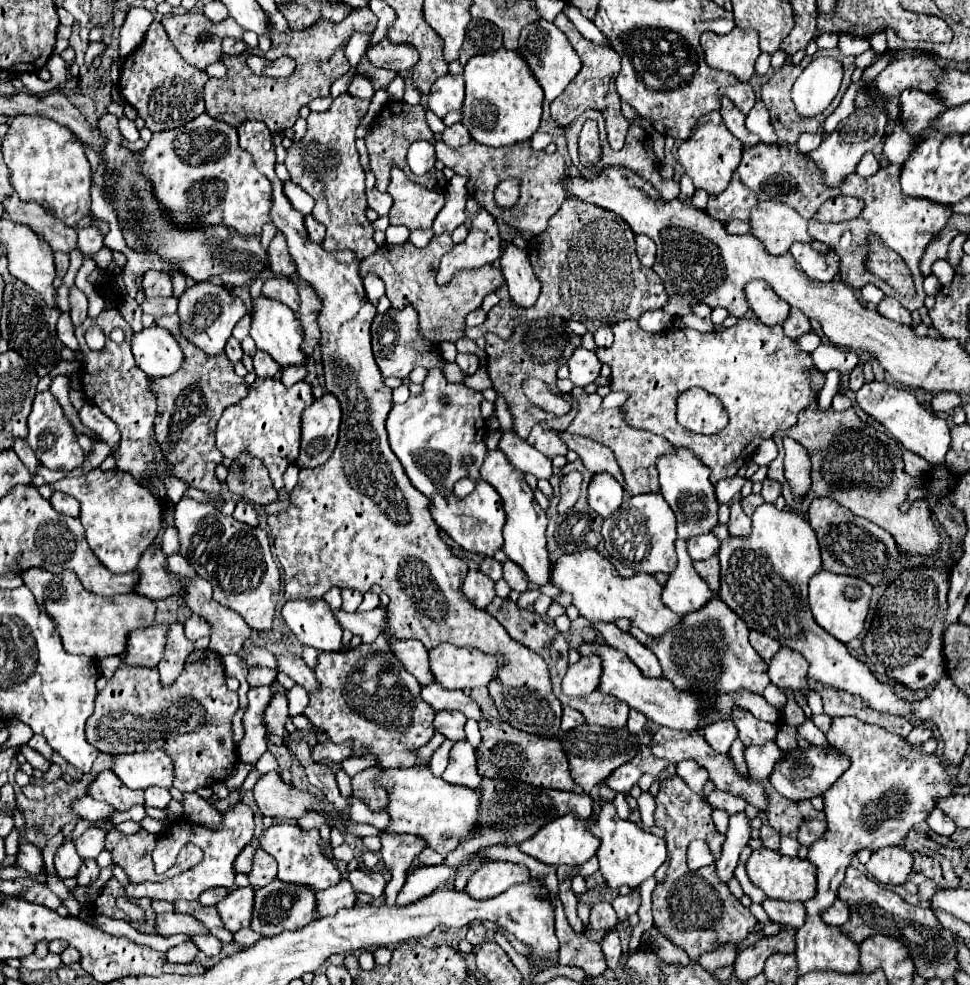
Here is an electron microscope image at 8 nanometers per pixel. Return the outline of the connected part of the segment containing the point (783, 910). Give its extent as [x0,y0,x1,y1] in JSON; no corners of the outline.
[763,900,805,928]

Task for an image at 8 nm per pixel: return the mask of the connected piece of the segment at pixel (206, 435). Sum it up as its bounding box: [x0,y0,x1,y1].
[151,314,249,496]

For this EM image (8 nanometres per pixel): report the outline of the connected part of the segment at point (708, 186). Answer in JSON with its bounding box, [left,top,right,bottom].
[679,110,743,196]

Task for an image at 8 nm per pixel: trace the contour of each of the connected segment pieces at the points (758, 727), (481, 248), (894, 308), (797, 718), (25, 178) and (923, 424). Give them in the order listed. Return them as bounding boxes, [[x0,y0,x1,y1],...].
[[725,706,781,748],[437,208,503,286],[877,296,911,326],[784,689,806,727],[1,116,91,226],[857,380,951,464]]

